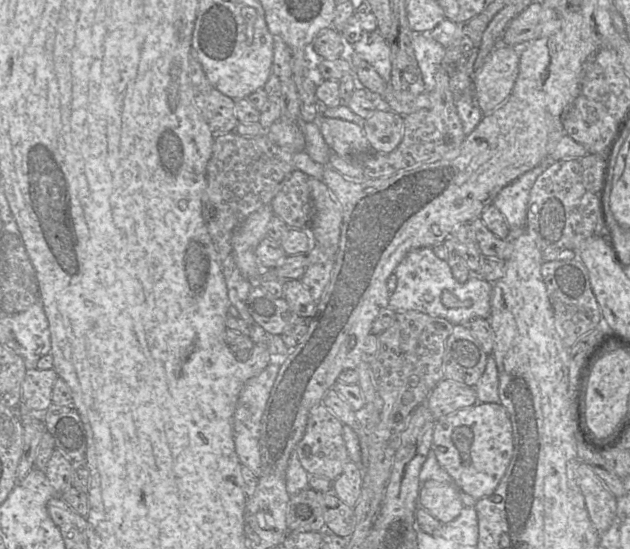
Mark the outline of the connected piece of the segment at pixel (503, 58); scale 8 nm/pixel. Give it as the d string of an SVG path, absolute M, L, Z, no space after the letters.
M498 44L474 77L477 106L483 114L501 107L510 96L519 72L519 48Z

